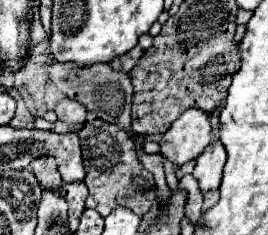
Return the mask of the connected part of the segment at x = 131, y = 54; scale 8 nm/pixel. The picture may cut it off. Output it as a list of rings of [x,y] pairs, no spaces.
[[[136,45],[136,49],[132,49],[132,51],[128,51],[124,57],[118,57],[116,61],[112,61],[110,63],[110,67],[112,69],[116,69],[116,71],[122,71],[122,73],[130,73],[134,67],[136,67],[136,63],[140,61],[140,57],[142,57],[142,47],[138,47]]]

